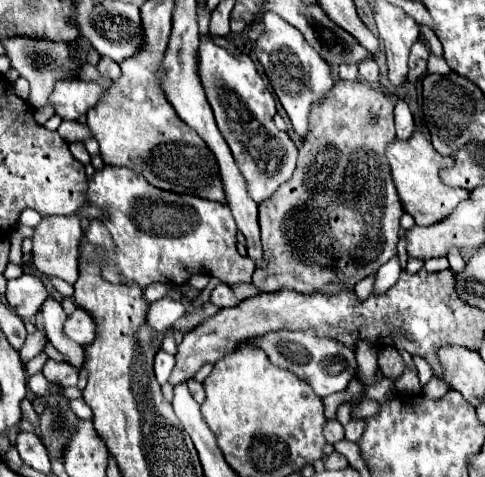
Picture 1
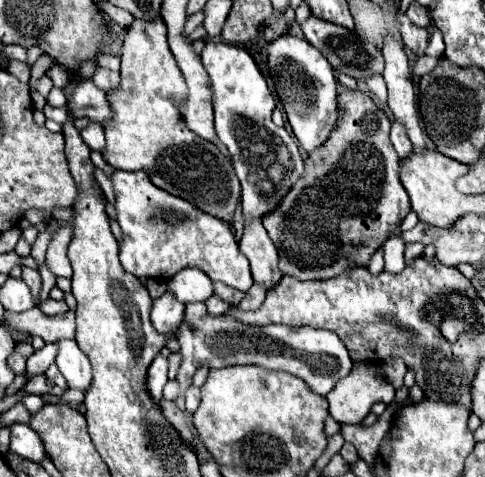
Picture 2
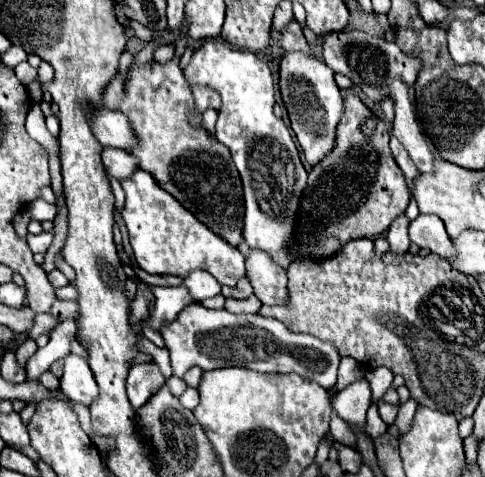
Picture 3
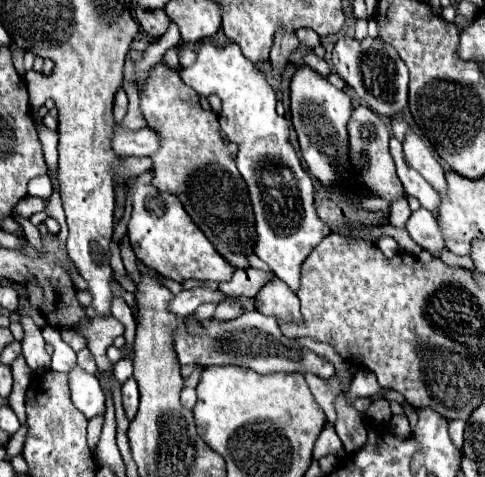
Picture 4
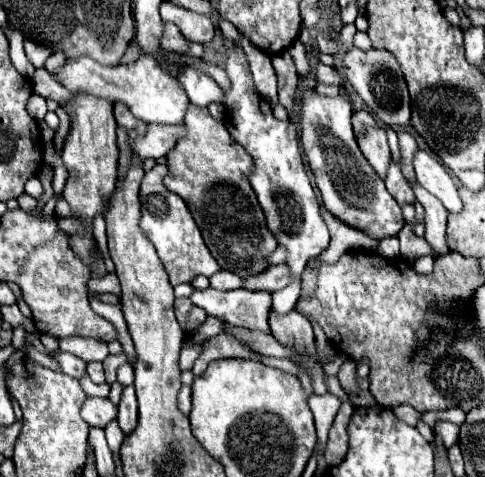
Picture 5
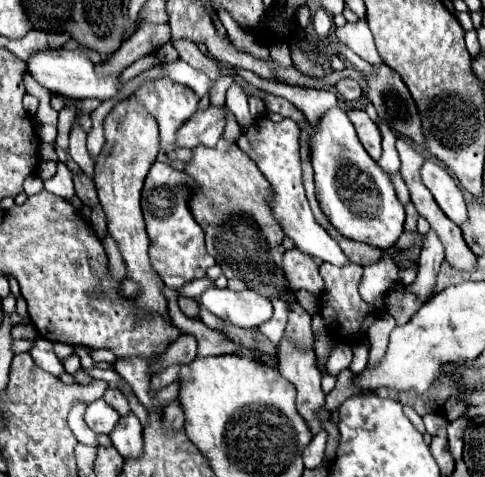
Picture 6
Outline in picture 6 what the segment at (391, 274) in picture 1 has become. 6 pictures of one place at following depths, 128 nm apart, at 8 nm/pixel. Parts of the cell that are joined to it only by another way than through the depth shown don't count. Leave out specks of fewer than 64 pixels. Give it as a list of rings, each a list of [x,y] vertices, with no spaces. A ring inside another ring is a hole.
[[[380,124],[380,132],[382,132],[382,158],[380,158],[378,166],[386,174],[398,174],[400,172],[400,158],[396,152],[396,134],[390,130],[388,124]]]

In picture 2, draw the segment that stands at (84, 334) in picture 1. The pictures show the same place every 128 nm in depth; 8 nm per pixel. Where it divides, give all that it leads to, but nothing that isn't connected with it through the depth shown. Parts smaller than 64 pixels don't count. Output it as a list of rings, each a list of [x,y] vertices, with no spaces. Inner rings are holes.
[[[38,308],[28,312],[12,314],[4,312],[6,324],[16,328],[24,334],[38,334],[44,340],[60,340],[60,338],[74,338],[76,336],[76,314],[66,312],[58,316],[46,316]]]

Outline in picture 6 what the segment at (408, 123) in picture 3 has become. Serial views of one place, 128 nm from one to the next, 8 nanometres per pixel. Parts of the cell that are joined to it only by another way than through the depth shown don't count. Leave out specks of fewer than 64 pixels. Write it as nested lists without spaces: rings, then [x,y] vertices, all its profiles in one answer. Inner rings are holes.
[[[426,160],[420,168],[422,174],[422,182],[424,186],[432,192],[434,200],[438,202],[438,206],[442,208],[442,212],[456,224],[462,224],[468,216],[466,216],[466,202],[464,196],[456,184],[456,180],[446,172],[444,166]]]

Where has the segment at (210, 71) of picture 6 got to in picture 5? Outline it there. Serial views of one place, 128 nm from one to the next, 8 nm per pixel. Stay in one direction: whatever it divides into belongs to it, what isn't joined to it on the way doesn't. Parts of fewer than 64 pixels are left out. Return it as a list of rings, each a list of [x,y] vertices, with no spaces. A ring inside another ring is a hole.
[[[164,24],[164,36],[160,40],[164,50],[172,50],[172,52],[180,52],[184,54],[188,50],[188,40],[180,34],[180,30],[176,28],[176,24]]]

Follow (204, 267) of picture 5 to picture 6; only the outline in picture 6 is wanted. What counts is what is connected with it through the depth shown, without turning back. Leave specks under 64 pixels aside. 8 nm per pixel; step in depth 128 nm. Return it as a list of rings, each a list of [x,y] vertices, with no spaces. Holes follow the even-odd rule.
[[[154,162],[142,188],[142,212],[150,238],[150,260],[164,284],[172,290],[180,290],[190,280],[204,278],[206,270],[216,264],[206,252],[202,228],[188,210],[188,180],[190,176],[174,170],[170,164]]]

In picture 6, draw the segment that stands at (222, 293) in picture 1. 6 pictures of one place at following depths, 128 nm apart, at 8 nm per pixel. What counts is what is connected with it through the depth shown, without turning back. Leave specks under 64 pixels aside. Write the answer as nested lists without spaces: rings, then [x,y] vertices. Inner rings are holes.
[[[286,250],[284,260],[282,260],[282,268],[284,268],[284,276],[288,282],[290,290],[308,290],[314,292],[316,296],[320,296],[318,292],[322,292],[322,278],[318,274],[318,266],[312,262],[312,258],[304,252],[294,250]]]

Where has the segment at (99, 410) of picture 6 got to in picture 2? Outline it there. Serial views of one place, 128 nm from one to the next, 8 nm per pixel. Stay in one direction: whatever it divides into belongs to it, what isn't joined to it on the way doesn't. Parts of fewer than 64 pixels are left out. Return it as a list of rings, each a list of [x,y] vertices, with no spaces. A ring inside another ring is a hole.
[[[58,340],[56,344],[58,344],[56,364],[58,364],[60,372],[64,374],[64,378],[68,380],[68,386],[86,390],[92,380],[90,360],[78,348],[76,340]]]

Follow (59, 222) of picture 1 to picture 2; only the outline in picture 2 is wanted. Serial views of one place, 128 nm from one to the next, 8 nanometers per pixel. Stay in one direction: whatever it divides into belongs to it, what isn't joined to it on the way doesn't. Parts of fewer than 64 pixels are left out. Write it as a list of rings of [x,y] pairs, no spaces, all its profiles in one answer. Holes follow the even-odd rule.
[[[72,222],[62,224],[60,228],[56,228],[52,232],[52,238],[50,238],[50,244],[46,250],[46,266],[50,268],[50,272],[54,276],[62,276],[68,280],[72,278],[72,264],[66,256],[66,250],[68,250],[68,244],[72,240],[72,234],[74,234]]]

